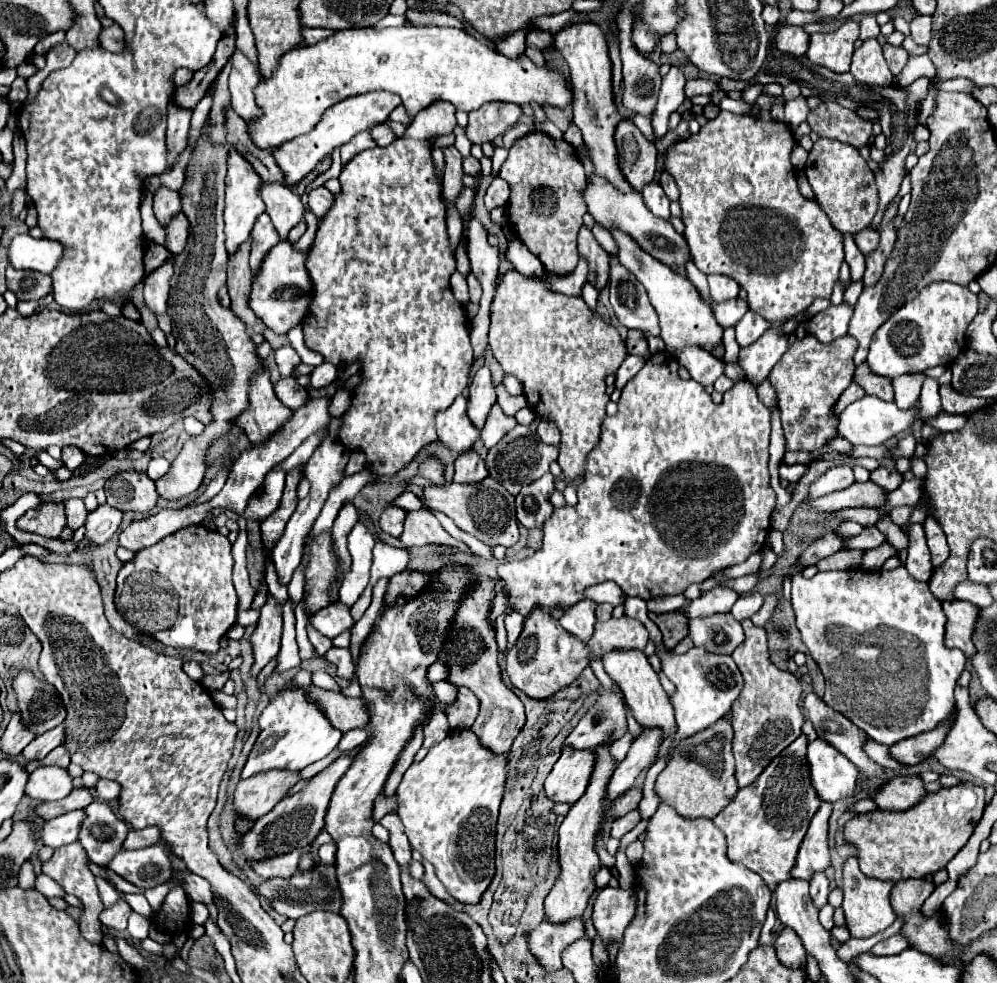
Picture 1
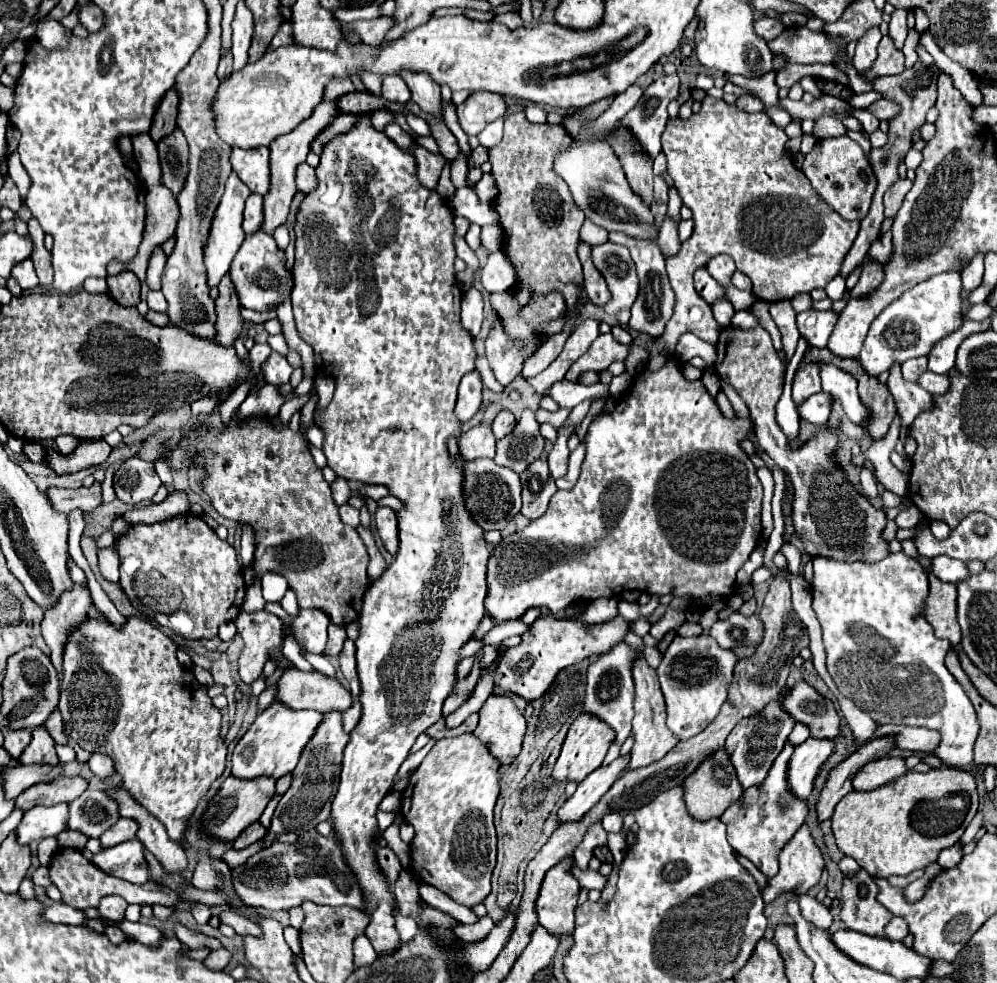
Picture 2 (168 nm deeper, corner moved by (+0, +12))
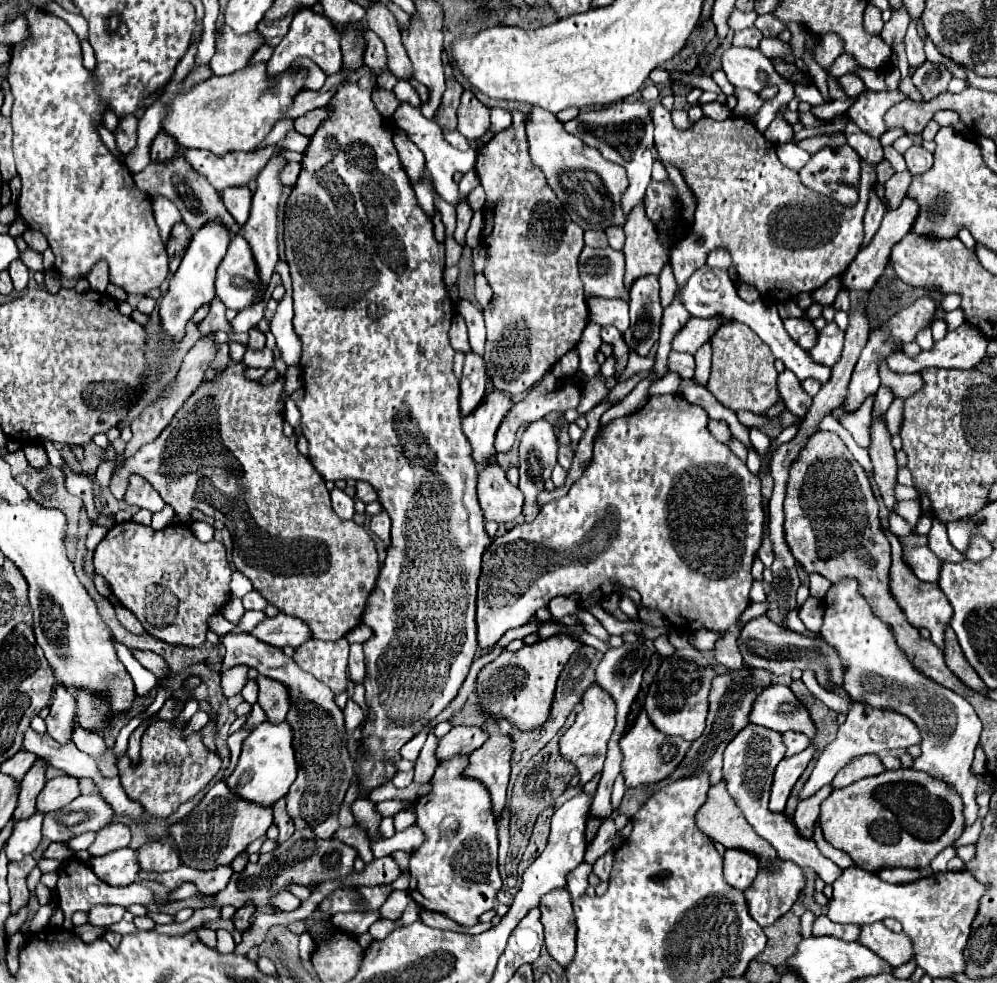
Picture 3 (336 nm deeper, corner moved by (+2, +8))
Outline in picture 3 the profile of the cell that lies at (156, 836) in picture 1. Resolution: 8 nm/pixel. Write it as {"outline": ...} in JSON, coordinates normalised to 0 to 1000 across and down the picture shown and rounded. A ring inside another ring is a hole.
{"outline":[[[109,838],[107,844],[99,844],[97,855],[87,863],[91,871],[103,871],[119,863],[127,863],[131,857],[131,846],[125,838]]]}

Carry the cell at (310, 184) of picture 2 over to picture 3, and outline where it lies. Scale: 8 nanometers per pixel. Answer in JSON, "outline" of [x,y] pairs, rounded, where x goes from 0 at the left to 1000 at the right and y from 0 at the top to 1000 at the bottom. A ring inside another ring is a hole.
{"outline":[[[288,165],[286,171],[282,173],[280,181],[282,181],[282,185],[284,185],[286,189],[296,189],[300,175],[302,175],[302,167],[300,167],[300,165]]]}

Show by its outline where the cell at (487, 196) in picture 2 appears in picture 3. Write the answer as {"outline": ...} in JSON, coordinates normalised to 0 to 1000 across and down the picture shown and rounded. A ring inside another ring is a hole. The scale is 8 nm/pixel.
{"outline":[[[478,189],[476,193],[472,193],[472,195],[470,195],[470,199],[468,199],[468,205],[470,205],[472,214],[482,214],[482,212],[484,212],[484,208],[486,208],[484,191],[482,191],[482,189]]]}

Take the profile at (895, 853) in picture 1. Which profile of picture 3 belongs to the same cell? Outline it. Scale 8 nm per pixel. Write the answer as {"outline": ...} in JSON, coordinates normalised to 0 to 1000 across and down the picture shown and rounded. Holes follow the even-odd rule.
{"outline":[[[902,781],[866,791],[848,802],[838,802],[823,818],[821,840],[825,844],[825,852],[834,861],[850,867],[866,885],[880,887],[886,883],[928,883],[946,863],[954,861],[964,850],[966,820],[962,812],[950,804],[950,798],[942,796],[942,791],[934,791],[912,781]]]}

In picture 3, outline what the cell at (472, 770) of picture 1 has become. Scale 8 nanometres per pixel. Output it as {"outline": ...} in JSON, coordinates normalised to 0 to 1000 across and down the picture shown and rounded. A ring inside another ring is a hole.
{"outline":[[[454,771],[440,775],[440,781],[434,789],[436,804],[432,804],[432,808],[416,816],[418,840],[426,846],[426,857],[416,867],[412,867],[410,911],[422,924],[446,930],[464,944],[472,944],[480,940],[480,932],[484,928],[494,924],[496,911],[503,905],[503,891],[498,885],[501,855],[498,855],[496,832],[492,832],[492,814],[488,812],[488,804],[484,804],[480,796],[464,791],[464,779],[468,779],[468,771]]]}

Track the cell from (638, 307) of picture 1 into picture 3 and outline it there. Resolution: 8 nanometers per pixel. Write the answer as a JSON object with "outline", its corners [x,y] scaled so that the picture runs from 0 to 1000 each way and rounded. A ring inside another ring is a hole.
{"outline":[[[587,250],[583,260],[581,260],[581,281],[587,293],[587,303],[627,303],[629,305],[629,295],[625,291],[625,279],[627,279],[627,267],[625,258],[615,252],[591,252]]]}

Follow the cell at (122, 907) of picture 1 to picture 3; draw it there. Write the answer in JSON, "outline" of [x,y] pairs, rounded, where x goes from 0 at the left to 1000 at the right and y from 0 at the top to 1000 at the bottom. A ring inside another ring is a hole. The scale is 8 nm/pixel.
{"outline":[[[95,922],[89,928],[89,940],[108,943],[119,938],[123,930],[125,930],[123,922]]]}

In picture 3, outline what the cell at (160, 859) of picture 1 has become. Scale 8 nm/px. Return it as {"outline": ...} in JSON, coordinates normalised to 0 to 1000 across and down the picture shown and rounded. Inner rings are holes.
{"outline":[[[131,863],[115,865],[103,873],[91,873],[89,883],[111,901],[129,901],[139,893],[137,869]]]}

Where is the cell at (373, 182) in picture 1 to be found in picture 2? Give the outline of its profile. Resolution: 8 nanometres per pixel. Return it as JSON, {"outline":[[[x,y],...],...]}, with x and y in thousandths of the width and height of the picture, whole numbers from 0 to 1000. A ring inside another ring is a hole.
{"outline":[[[364,120],[352,134],[338,138],[336,142],[332,142],[322,157],[322,167],[318,171],[318,183],[320,189],[316,195],[308,197],[300,220],[298,220],[298,228],[296,228],[296,248],[298,248],[298,256],[296,256],[296,271],[294,271],[294,299],[292,299],[292,307],[294,307],[294,319],[296,319],[296,330],[300,336],[300,342],[312,350],[312,354],[316,356],[316,366],[318,366],[318,376],[326,378],[330,383],[334,383],[336,387],[336,401],[332,411],[328,413],[328,417],[324,421],[316,421],[316,431],[324,437],[326,442],[326,454],[324,454],[324,462],[328,464],[328,474],[338,482],[344,484],[348,488],[360,488],[364,492],[384,492],[390,496],[390,501],[394,505],[398,505],[400,509],[406,511],[406,517],[400,523],[400,562],[396,566],[396,572],[392,576],[388,576],[388,580],[382,584],[380,590],[376,590],[366,606],[364,606],[364,619],[360,623],[360,647],[356,651],[358,657],[358,684],[360,684],[360,692],[362,692],[362,718],[364,718],[364,728],[362,734],[356,739],[350,757],[346,759],[346,771],[344,771],[344,783],[342,783],[342,793],[340,793],[340,804],[338,810],[334,814],[332,820],[332,840],[334,840],[334,848],[336,855],[340,857],[340,863],[346,871],[348,881],[352,883],[352,887],[358,893],[358,899],[364,907],[364,916],[366,916],[366,924],[364,928],[370,932],[370,942],[366,946],[366,952],[370,954],[370,958],[374,960],[376,968],[380,973],[390,973],[394,970],[400,962],[402,962],[402,954],[400,948],[396,944],[396,914],[392,907],[392,901],[382,885],[382,881],[378,879],[378,855],[380,855],[380,840],[376,834],[376,826],[382,818],[382,814],[386,812],[386,808],[392,804],[394,796],[396,796],[396,787],[402,779],[402,775],[410,769],[410,763],[414,759],[414,755],[418,753],[420,747],[424,747],[430,739],[434,739],[434,734],[438,734],[438,730],[442,730],[442,718],[444,712],[452,706],[454,696],[456,696],[456,678],[458,678],[458,663],[460,659],[474,647],[476,639],[480,637],[480,631],[486,627],[486,608],[488,608],[488,592],[486,592],[486,584],[488,584],[488,570],[492,566],[492,560],[488,555],[488,551],[484,549],[484,539],[470,527],[470,523],[466,523],[466,509],[462,507],[462,472],[460,470],[452,470],[450,468],[450,458],[448,458],[448,448],[452,444],[460,444],[462,439],[462,429],[458,429],[456,421],[454,421],[454,413],[458,407],[458,393],[460,387],[476,376],[476,352],[474,352],[474,342],[470,336],[466,336],[462,332],[462,295],[456,289],[456,275],[454,275],[454,267],[456,267],[456,248],[454,248],[454,240],[456,240],[456,220],[452,216],[452,212],[448,210],[448,205],[438,197],[438,193],[430,193],[426,189],[422,189],[422,185],[418,183],[418,171],[416,171],[416,159],[412,155],[402,153],[392,140],[388,140],[384,134],[378,134],[372,130],[370,120]],[[332,248],[340,254],[340,260],[332,260]]]}

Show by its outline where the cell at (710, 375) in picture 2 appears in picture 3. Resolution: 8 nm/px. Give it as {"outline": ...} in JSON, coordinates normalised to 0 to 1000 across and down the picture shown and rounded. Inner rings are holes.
{"outline":[[[711,427],[711,429],[709,429],[709,435],[711,435],[711,439],[713,439],[721,450],[731,452],[731,433],[729,433],[727,429],[723,429],[723,427]]]}

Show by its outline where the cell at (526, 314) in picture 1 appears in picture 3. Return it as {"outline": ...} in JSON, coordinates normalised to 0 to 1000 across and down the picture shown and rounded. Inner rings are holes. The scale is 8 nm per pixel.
{"outline":[[[478,279],[476,285],[478,285],[476,287],[476,303],[482,311],[488,311],[488,307],[492,305],[492,293],[488,291],[488,285],[484,283],[484,279]]]}

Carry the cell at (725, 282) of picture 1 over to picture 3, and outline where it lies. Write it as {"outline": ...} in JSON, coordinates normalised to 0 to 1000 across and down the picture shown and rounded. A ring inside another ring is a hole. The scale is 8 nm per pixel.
{"outline":[[[715,254],[709,262],[709,271],[713,273],[731,273],[733,271],[733,260],[729,254]]]}

